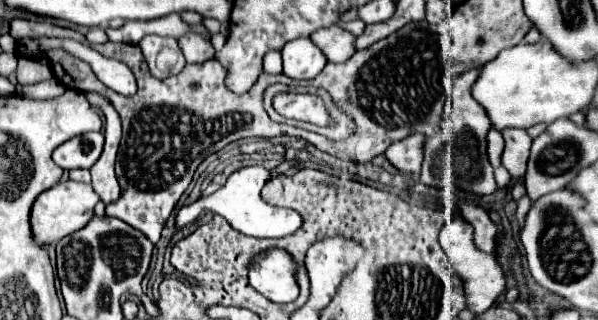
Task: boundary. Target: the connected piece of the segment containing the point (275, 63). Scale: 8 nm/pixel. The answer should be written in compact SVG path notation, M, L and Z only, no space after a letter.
M270 51L266 57L266 67L270 73L282 73L282 57L278 51Z

